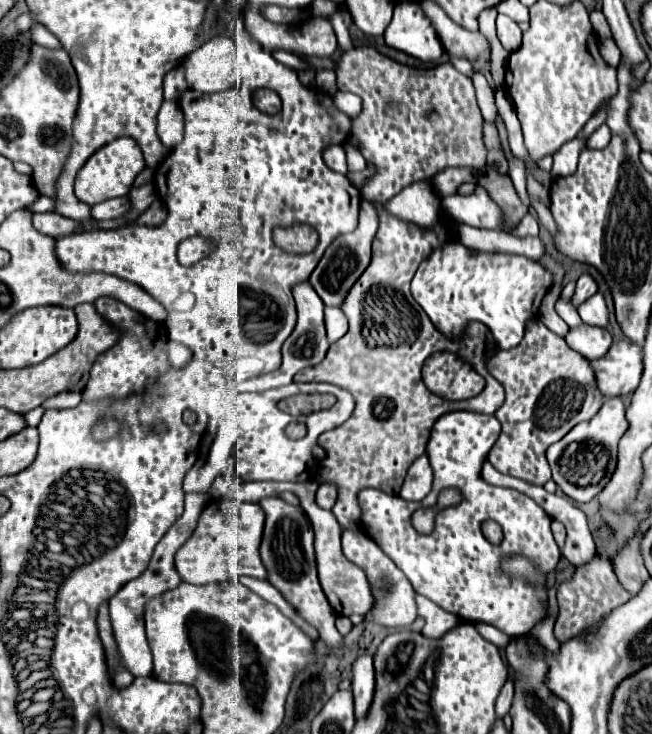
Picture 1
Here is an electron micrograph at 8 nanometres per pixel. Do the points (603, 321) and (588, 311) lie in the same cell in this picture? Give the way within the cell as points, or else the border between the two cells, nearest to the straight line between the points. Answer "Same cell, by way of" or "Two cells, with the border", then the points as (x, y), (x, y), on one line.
Same cell, by way of (598, 320)

